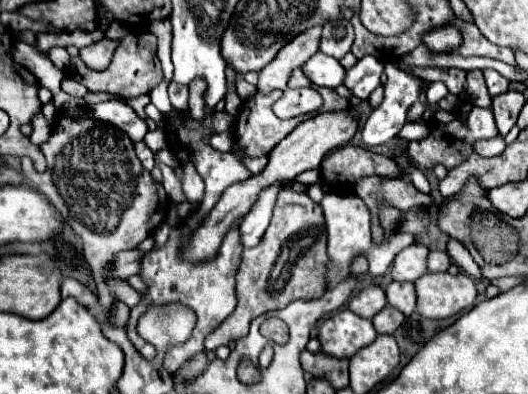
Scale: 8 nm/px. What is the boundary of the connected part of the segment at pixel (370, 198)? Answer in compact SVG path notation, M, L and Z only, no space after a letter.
M369 176L355 184L355 194L365 200L369 212L371 212L371 228L375 242L381 242L383 238L383 226L379 220L379 204L393 206L401 212L407 212L409 208L421 204L421 206L433 206L433 198L427 194L417 192L413 184L407 178L395 180L395 178L381 178L381 176Z

